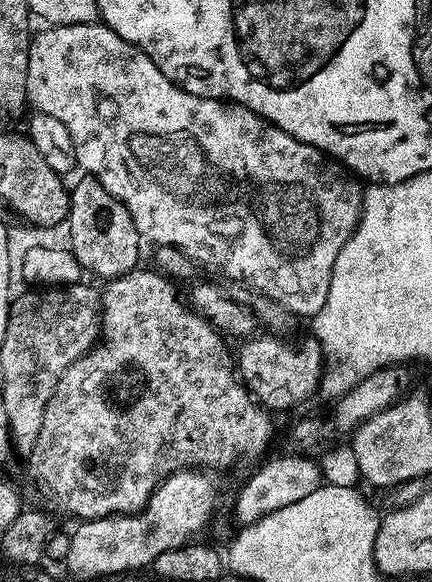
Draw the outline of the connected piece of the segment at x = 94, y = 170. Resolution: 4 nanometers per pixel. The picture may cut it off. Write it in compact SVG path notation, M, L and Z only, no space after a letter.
M97 23L95 25L57 25L55 27L44 27L44 30L33 36L32 46L30 47L30 67L26 67L26 91L28 92L29 106L37 113L45 113L46 115L54 115L54 119L59 119L61 123L66 123L66 131L70 131L70 139L74 139L74 147L76 148L76 164L89 177L96 177L98 183L102 183L102 187L106 187L106 191L110 191L110 195L114 195L122 204L130 211L130 215L134 219L134 227L138 227L141 238L145 242L153 241L153 246L172 245L176 249L180 249L188 257L189 261L200 265L216 265L216 269L220 273L225 273L228 277L233 277L236 281L245 281L248 285L253 285L259 296L267 297L269 301L276 301L287 309L289 313L297 318L308 317L315 318L318 311L322 311L322 303L326 303L326 295L330 291L330 275L334 267L334 259L338 259L338 251L342 251L342 247L350 239L350 235L356 230L356 224L360 222L360 208L364 202L364 194L362 185L359 180L339 161L333 161L328 154L322 152L321 149L315 149L313 145L302 143L298 139L294 139L294 135L290 135L286 131L282 131L277 125L271 125L264 118L258 116L252 109L242 107L233 101L225 101L218 97L199 97L193 93L187 93L185 89L180 89L170 79L166 79L166 75L162 75L162 71L158 71L158 67L148 58L136 45L130 44L126 39L122 39L122 35L118 35L110 26Z

